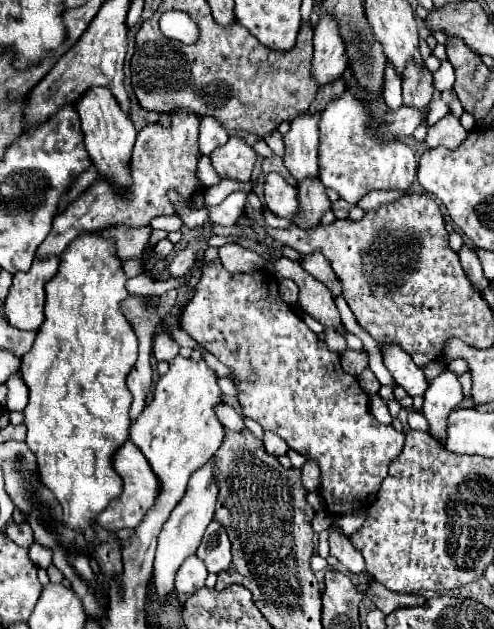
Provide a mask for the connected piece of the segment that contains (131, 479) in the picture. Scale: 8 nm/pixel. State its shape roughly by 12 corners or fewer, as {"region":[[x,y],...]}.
{"region":[[126,442],[114,454],[120,498],[98,516],[112,532],[136,528],[160,482],[144,454]]}

